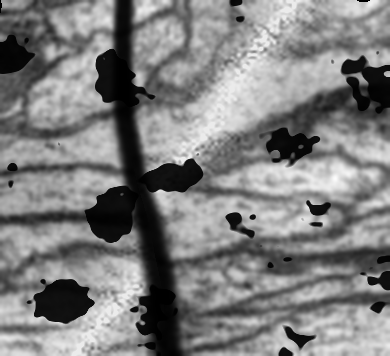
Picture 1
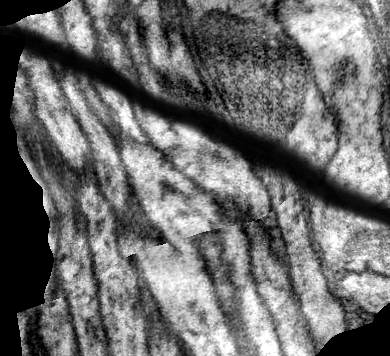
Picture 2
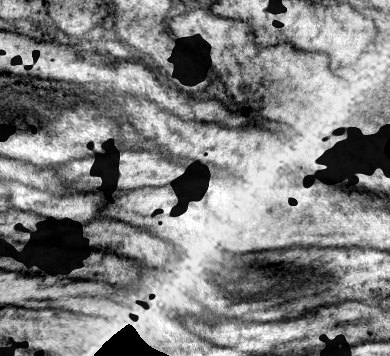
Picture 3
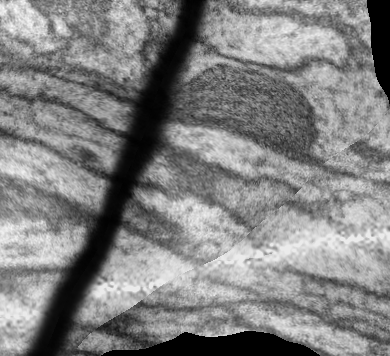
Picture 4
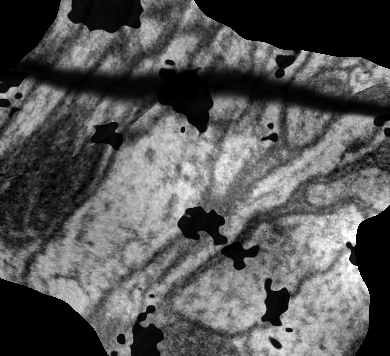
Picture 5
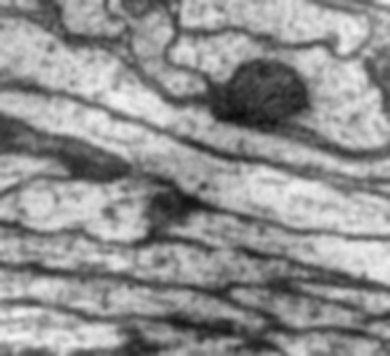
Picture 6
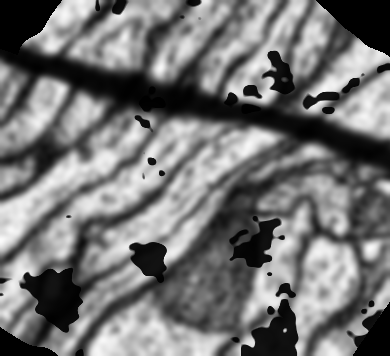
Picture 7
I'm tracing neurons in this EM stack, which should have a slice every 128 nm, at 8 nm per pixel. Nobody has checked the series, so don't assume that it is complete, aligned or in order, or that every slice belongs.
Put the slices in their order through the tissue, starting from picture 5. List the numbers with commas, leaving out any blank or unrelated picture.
5, 3, 1, 6, 7, 4, 2

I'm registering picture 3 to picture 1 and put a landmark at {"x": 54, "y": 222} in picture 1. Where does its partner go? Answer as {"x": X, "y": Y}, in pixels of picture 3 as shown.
{"x": 367, "y": 230}

